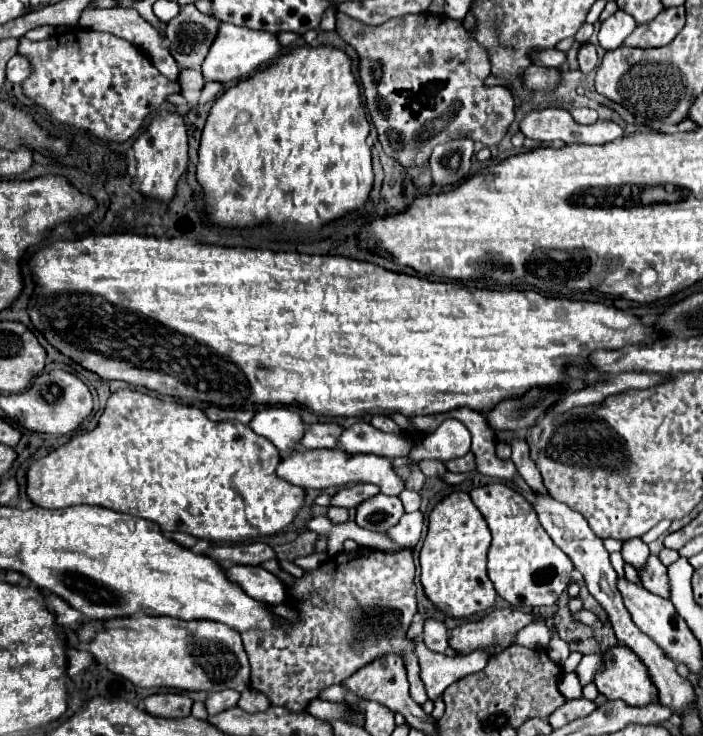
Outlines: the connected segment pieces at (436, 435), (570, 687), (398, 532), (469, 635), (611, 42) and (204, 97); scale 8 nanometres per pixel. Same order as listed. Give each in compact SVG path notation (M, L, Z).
M444 420L432 434L426 434L424 440L418 440L408 456L396 458L394 466L400 462L408 464L422 460L440 460L450 462L462 458L470 452L470 432L458 420Z
M564 674L560 680L560 692L564 694L566 700L574 700L582 696L582 684L576 674Z
M420 510L404 514L402 520L392 526L390 530L386 530L386 536L396 542L398 546L406 546L406 548L414 548L416 542L420 540L420 532L422 532L422 524L424 524L424 514Z
M500 608L490 612L478 622L462 624L451 632L449 646L456 652L472 652L474 648L486 648L490 654L502 652L512 644L514 634L532 622L532 614L518 608Z
M618 10L614 16L610 16L606 22L600 24L600 32L598 32L600 46L604 50L614 50L614 48L622 46L626 36L630 36L636 26L638 24L630 14Z
M206 82L202 94L200 94L200 104L212 104L222 92L222 84L220 82Z

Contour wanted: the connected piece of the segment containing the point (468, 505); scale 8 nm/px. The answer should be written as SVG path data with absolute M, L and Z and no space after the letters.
M466 492L446 496L430 514L428 534L420 550L422 586L428 600L450 618L470 618L496 602L496 590L486 572L490 530Z

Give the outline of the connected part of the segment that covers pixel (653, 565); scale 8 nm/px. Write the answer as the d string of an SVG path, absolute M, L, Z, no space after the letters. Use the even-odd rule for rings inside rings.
M650 554L648 562L638 570L638 574L642 576L642 584L646 590L668 598L668 570L656 554Z

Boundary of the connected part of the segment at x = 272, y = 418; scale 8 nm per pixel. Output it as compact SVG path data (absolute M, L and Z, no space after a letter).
M268 406L258 410L250 426L256 434L272 440L280 450L282 458L288 452L294 452L296 448L300 448L302 436L306 432L306 424L300 418L300 414L280 406Z

